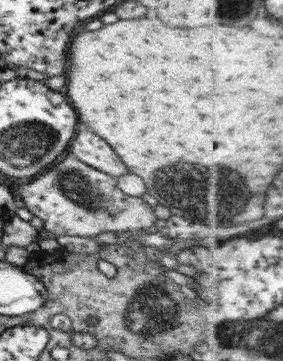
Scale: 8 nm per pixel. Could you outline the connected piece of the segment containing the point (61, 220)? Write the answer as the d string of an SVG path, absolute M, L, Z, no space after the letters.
M67 156L61 159L55 167L29 183L17 183L17 194L25 202L25 209L29 210L33 217L38 217L44 222L44 229L50 238L57 238L63 235L95 237L102 232L123 232L131 230L152 230L152 226L157 224L157 217L153 207L145 203L142 198L135 198L119 190L118 179L109 174L105 174L76 157Z

